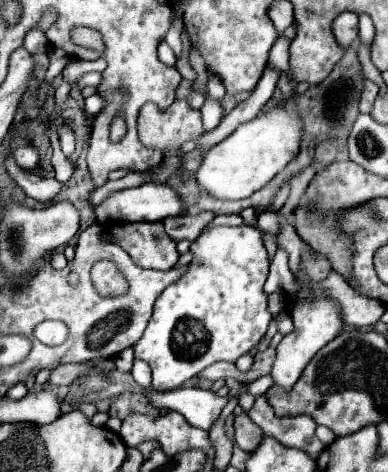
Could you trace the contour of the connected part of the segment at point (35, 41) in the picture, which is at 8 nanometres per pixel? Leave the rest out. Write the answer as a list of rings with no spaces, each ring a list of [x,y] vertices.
[[[32,29],[32,31],[26,35],[23,46],[32,55],[49,50],[48,39],[44,37],[44,33],[42,33],[40,29]]]

